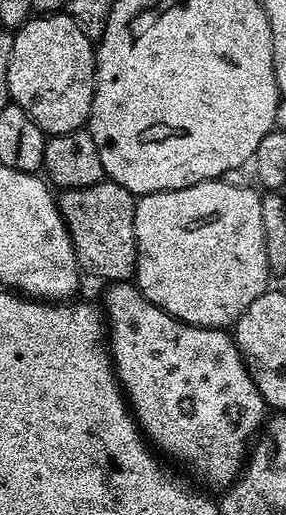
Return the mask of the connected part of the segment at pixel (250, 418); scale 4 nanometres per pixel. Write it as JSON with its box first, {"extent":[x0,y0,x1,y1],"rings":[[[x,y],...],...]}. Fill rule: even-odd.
{"extent":[105,282,269,489],"rings":[[[115,282],[108,288],[105,324],[109,329],[109,355],[140,432],[156,449],[160,448],[164,457],[172,456],[196,472],[208,489],[226,489],[238,476],[269,412],[241,358],[234,335],[222,328],[198,328],[173,318],[153,306],[134,283]]]}

